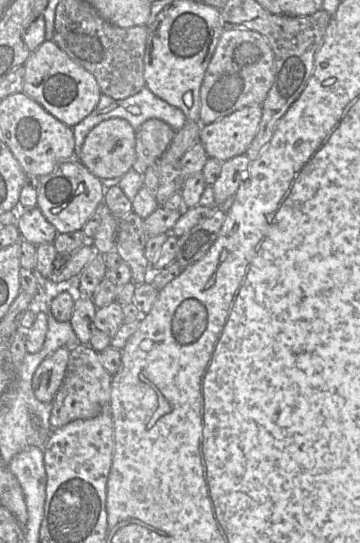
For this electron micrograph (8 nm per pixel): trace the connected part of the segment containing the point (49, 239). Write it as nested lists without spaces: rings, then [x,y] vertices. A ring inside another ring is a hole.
[[[38,207],[18,210],[16,226],[22,240],[35,246],[44,243],[53,244],[58,234],[55,227],[47,221]]]

